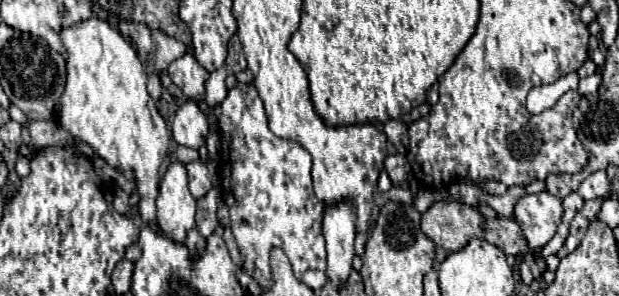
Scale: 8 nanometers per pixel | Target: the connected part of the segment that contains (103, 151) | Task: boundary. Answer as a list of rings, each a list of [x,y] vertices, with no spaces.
[[[99,17],[63,29],[61,39],[67,47],[67,85],[61,97],[59,125],[85,141],[101,159],[135,183],[141,197],[141,219],[159,233],[155,199],[159,195],[161,165],[169,147],[169,131],[155,101],[147,93],[147,75],[135,49]]]

